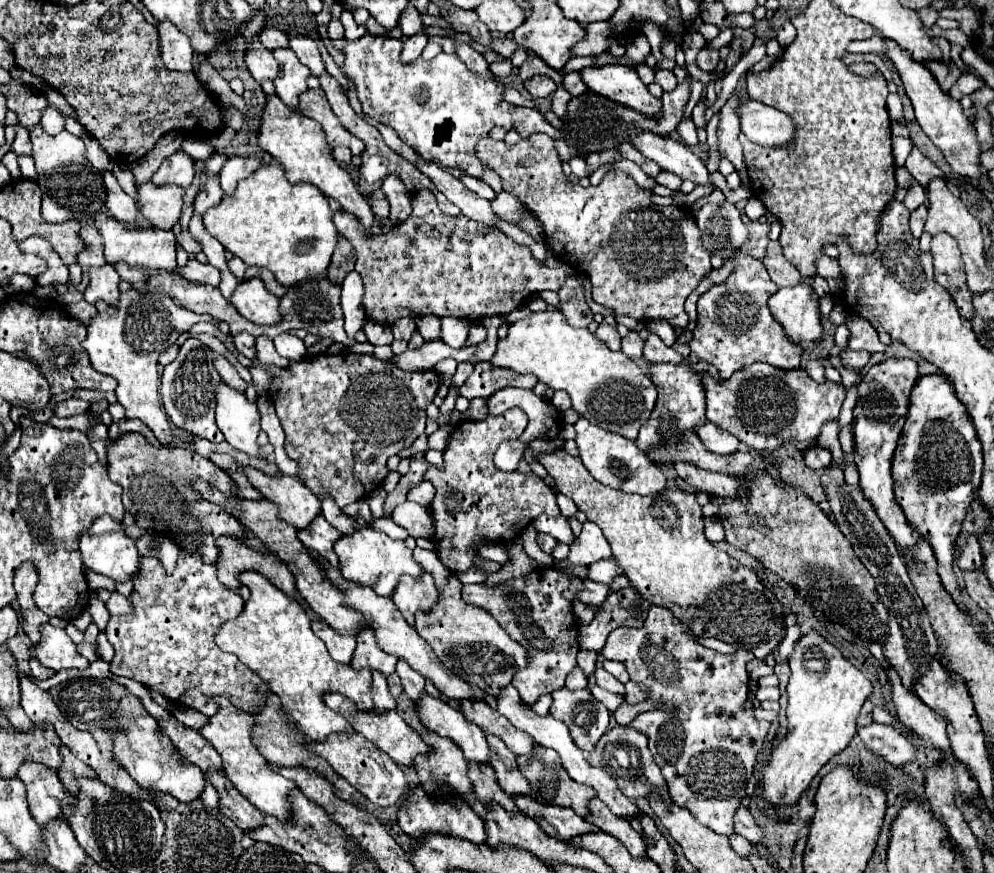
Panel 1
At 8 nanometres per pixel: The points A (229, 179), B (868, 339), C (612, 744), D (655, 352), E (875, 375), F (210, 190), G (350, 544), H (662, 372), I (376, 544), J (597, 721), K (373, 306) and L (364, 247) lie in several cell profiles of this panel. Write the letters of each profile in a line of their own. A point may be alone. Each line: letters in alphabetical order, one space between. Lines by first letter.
A
B
C
D
E
F
G I
H
J
K L

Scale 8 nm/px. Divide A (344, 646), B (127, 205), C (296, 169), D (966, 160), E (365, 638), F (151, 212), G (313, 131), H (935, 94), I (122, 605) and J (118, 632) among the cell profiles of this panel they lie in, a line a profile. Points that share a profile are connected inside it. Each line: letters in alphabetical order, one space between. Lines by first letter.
A
B
C G
D H
E
F
I
J

